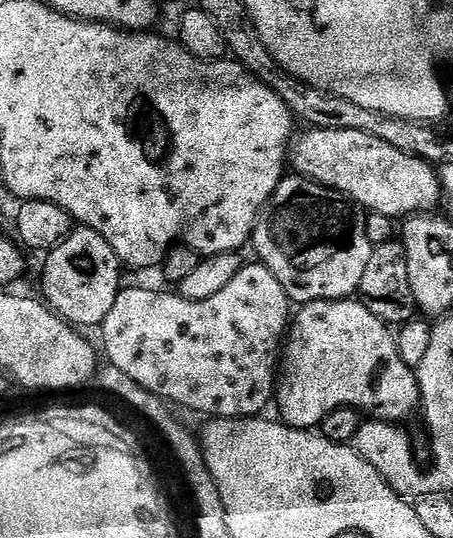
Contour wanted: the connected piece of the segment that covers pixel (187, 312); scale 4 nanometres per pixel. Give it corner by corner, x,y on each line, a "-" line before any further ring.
253,261
254,263
247,262
240,269
240,273
236,273
236,277
232,277
231,283
225,287
225,289
220,289
220,293
216,293
216,297
208,297
208,301
188,301
187,299
183,299
181,295
177,293
171,293
170,296
167,297
162,291
145,291
142,287
130,287
127,289
119,290
118,296
116,297
116,305
112,305
112,310
108,313
108,317
102,323
100,328
100,334
102,334
102,347
101,350
104,352
106,350
106,355
108,358
109,366
115,367
116,369
120,369
124,373
128,373
128,377
132,377
132,381
136,381
140,385
144,385
144,389
148,389
154,395
160,396
160,398
165,399
167,403
171,405
177,405
179,403
182,407
187,407
190,411
199,411
200,414
206,415
205,417
213,417
215,419
249,419
251,417
258,417
263,414
262,411
266,406
271,406
272,400
276,395
276,372
280,367
280,348
284,343
284,336
287,334
288,328
292,322
292,300
288,298
286,295
286,290
284,289
284,285
280,285
280,281
276,281
276,277
274,274
266,267
263,267
261,262

